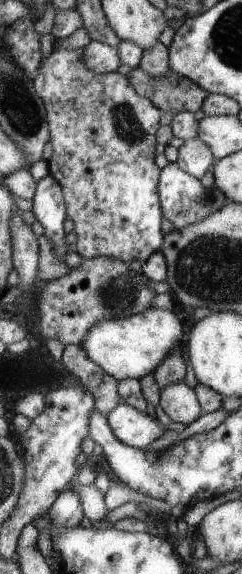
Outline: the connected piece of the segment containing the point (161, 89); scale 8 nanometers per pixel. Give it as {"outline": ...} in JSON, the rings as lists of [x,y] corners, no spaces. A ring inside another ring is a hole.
{"outline":[[[139,66],[132,69],[127,77],[141,96],[154,101],[159,109],[173,116],[181,111],[195,113],[201,110],[209,94],[192,80],[181,76],[171,68],[165,75],[154,77]]]}

